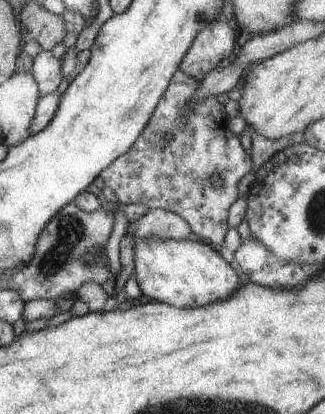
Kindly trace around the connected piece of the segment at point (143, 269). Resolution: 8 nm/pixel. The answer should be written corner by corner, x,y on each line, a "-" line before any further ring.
149,238
134,246
135,272
141,293
176,308
198,308
222,302
242,288
244,280
234,264
228,264
208,243
195,240
161,241

